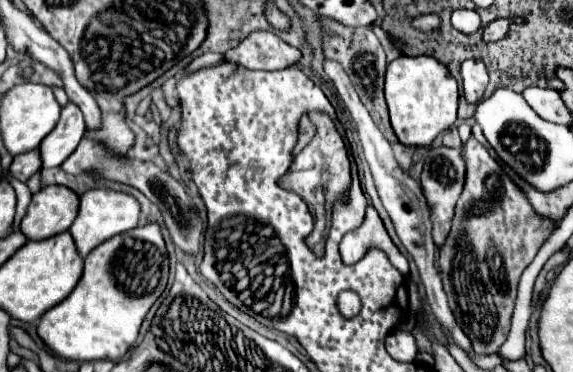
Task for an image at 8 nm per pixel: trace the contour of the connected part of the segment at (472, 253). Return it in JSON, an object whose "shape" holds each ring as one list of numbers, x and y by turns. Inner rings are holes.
{"shape":[[473,136,461,146,461,152,467,166,467,176,459,202,455,206,451,232,443,248,439,250,439,270,453,316,457,324,463,328,463,332,471,338,473,350,477,354,495,354,509,334,519,278,523,270,533,262,539,248,555,232,555,226,551,218,539,216,535,212,527,194,505,174,497,160,493,160,491,154]]}

